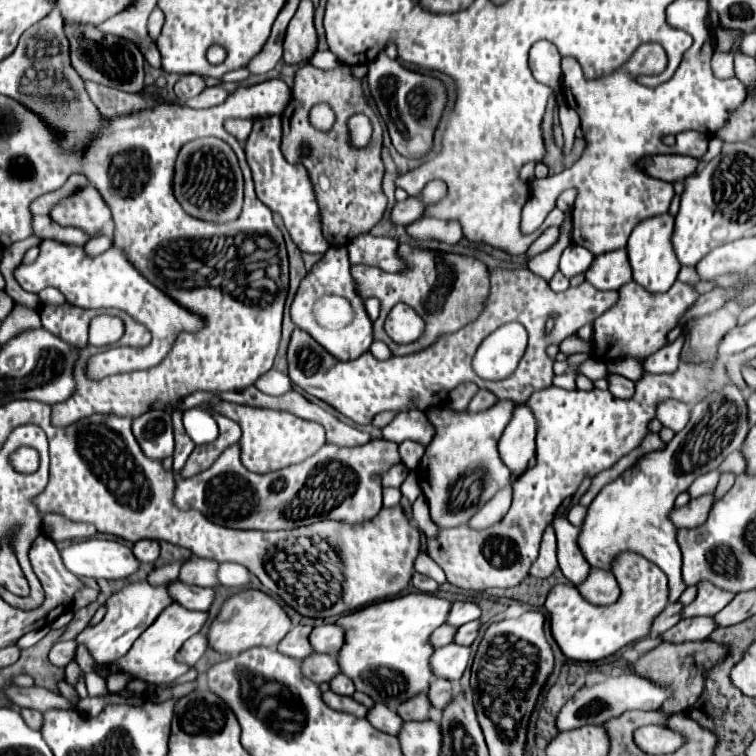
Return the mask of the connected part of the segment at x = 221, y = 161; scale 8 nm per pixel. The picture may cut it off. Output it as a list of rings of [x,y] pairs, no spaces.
[[[196,139],[182,147],[176,159],[174,193],[186,213],[206,221],[232,221],[240,215],[244,177],[234,151],[220,139]]]

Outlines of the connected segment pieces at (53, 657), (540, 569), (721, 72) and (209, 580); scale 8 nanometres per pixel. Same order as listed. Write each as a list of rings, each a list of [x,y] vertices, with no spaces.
[[[58,641],[52,649],[50,649],[50,663],[64,669],[76,655],[76,643],[70,641]]]
[[[542,543],[538,559],[530,567],[530,575],[544,579],[544,577],[550,577],[556,567],[558,567],[558,561],[554,553],[554,543]]]
[[[716,51],[712,57],[712,69],[714,75],[720,79],[734,75],[734,57],[730,51]]]
[[[192,557],[190,561],[186,561],[186,565],[182,565],[178,581],[186,585],[196,585],[196,587],[216,587],[218,585],[216,569],[218,569],[218,563],[210,559]]]

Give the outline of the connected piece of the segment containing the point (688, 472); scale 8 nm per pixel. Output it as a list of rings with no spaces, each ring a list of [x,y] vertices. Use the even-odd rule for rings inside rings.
[[[726,387],[726,391],[720,391],[714,399],[706,399],[706,403],[692,407],[690,423],[684,431],[676,433],[664,451],[646,455],[638,467],[604,487],[588,507],[578,535],[578,547],[590,567],[610,571],[614,559],[624,551],[644,555],[646,559],[652,559],[654,555],[652,563],[668,577],[668,601],[676,603],[686,585],[680,575],[682,553],[676,539],[678,527],[670,519],[674,499],[686,491],[698,475],[718,469],[720,463],[742,445],[746,433],[746,401],[738,387]]]

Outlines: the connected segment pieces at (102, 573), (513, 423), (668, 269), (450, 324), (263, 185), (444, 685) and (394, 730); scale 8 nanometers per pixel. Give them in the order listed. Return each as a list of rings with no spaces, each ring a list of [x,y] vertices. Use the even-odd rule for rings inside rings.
[[[86,539],[60,551],[66,569],[78,577],[124,579],[138,569],[130,547],[112,539]]]
[[[516,405],[514,415],[498,443],[500,457],[514,477],[520,477],[528,469],[528,461],[534,457],[536,431],[538,425],[532,409],[526,405]]]
[[[660,215],[658,219],[644,219],[628,239],[628,259],[632,267],[632,279],[650,293],[666,293],[680,271],[678,259],[674,259],[674,251],[670,247],[670,235],[674,231],[674,217]]]
[[[406,243],[406,247],[400,247],[400,251],[408,263],[408,271],[404,271],[404,273],[384,273],[378,267],[364,264],[351,266],[351,273],[358,285],[358,293],[364,299],[378,297],[382,303],[380,317],[374,321],[374,339],[384,341],[390,347],[392,355],[410,355],[410,353],[418,353],[418,351],[434,345],[442,335],[454,333],[462,325],[474,321],[478,317],[478,313],[482,311],[482,303],[488,295],[490,285],[488,285],[488,267],[474,257],[410,247],[408,243]],[[398,301],[414,307],[416,313],[426,321],[424,335],[416,343],[410,343],[404,347],[392,343],[392,339],[386,337],[386,333],[384,333],[386,315]]]
[[[278,115],[254,119],[254,129],[246,141],[244,151],[254,175],[256,195],[264,205],[268,205],[272,211],[282,215],[284,227],[288,229],[298,249],[304,253],[312,253],[312,217],[318,217],[318,211],[320,211],[316,201],[316,191],[308,171],[302,165],[290,165],[282,157],[280,137],[282,137],[282,125]]]
[[[434,679],[428,695],[430,695],[430,703],[434,703],[436,709],[444,709],[454,697],[452,681],[448,681],[448,679]]]
[[[376,703],[376,705],[368,711],[368,717],[366,717],[366,719],[368,719],[370,725],[376,727],[378,731],[388,733],[388,735],[394,735],[394,737],[400,733],[400,729],[402,729],[402,725],[404,725],[402,717],[400,717],[396,711],[390,711],[388,707],[382,707],[382,703],[380,703],[380,705]]]

